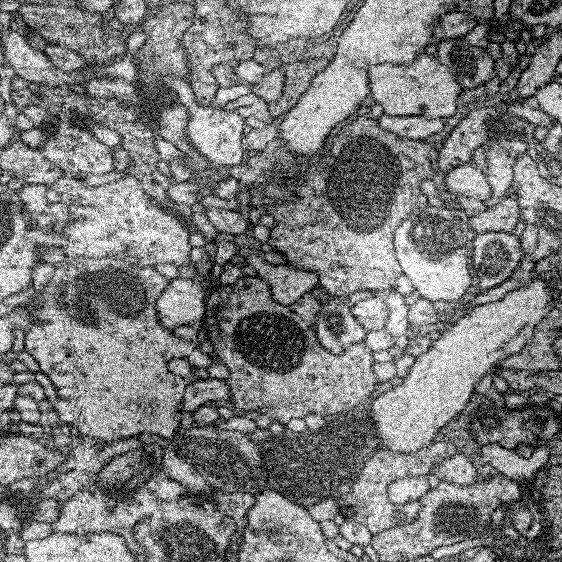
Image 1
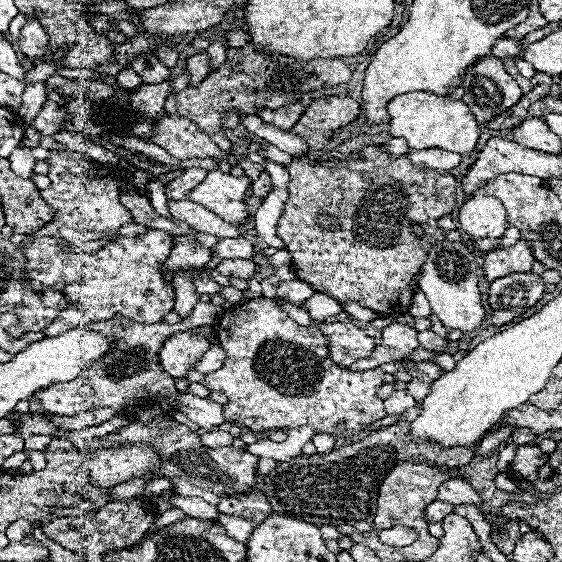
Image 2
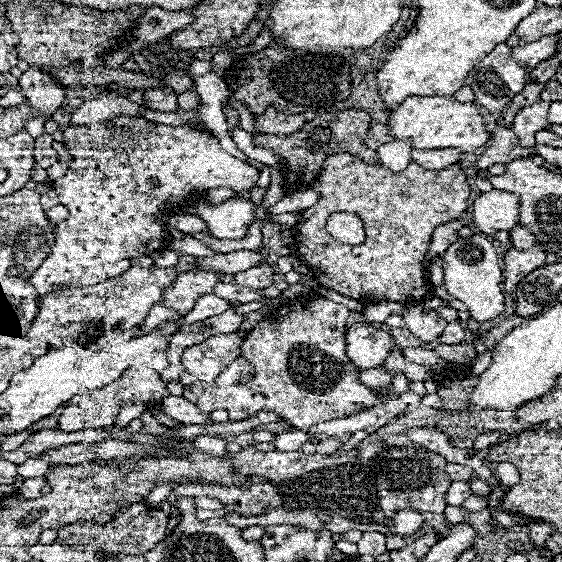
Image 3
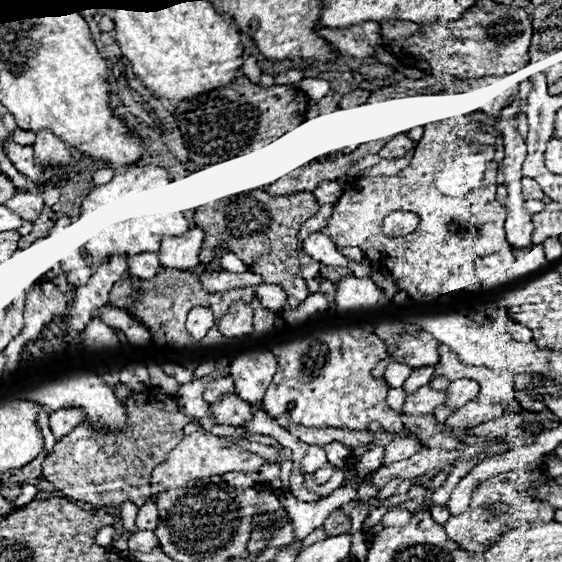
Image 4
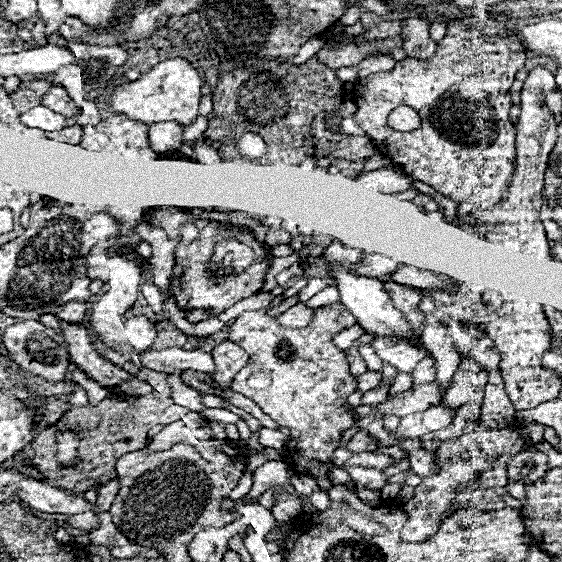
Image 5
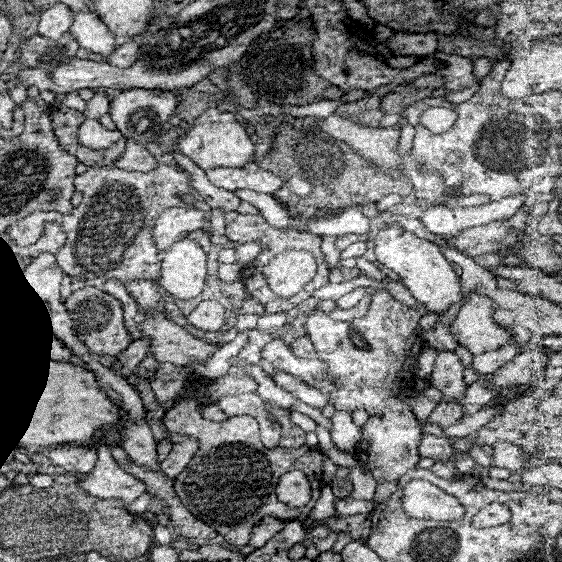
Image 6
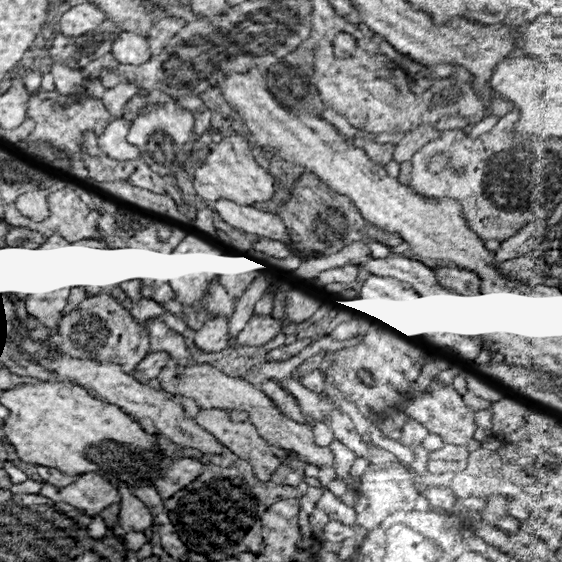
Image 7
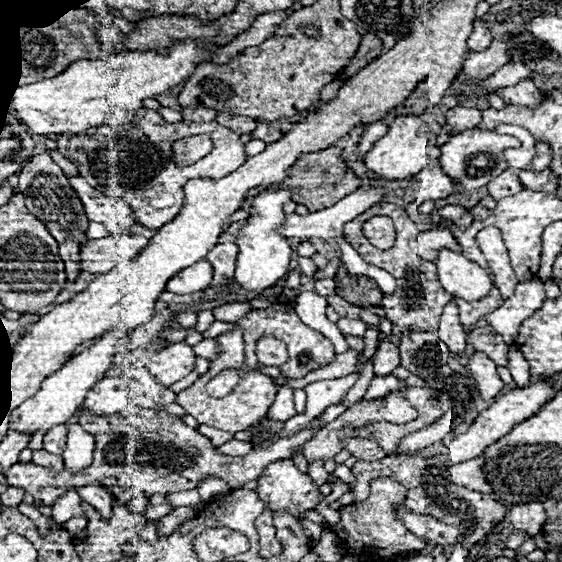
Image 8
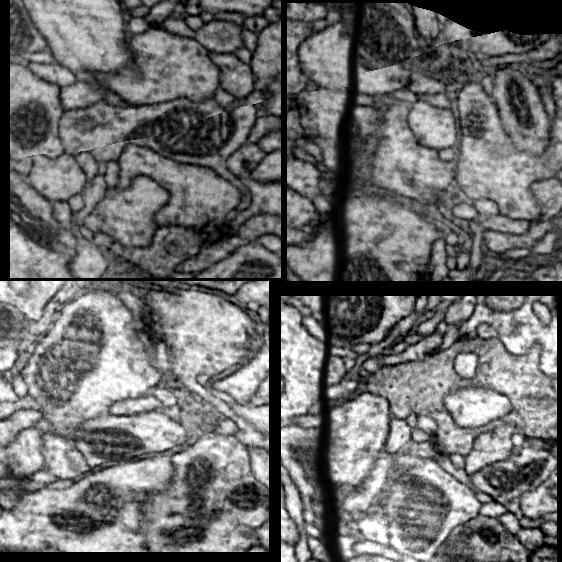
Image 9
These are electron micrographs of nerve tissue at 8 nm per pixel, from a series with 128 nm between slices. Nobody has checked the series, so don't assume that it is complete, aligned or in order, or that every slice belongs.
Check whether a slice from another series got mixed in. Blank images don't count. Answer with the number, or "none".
9

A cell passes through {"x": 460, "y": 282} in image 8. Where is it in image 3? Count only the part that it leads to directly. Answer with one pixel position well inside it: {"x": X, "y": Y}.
{"x": 470, "y": 268}

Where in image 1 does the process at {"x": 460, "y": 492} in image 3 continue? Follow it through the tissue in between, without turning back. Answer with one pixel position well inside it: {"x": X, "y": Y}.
{"x": 408, "y": 490}

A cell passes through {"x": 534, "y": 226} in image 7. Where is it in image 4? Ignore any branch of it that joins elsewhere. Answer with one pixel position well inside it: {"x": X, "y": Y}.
{"x": 354, "y": 299}

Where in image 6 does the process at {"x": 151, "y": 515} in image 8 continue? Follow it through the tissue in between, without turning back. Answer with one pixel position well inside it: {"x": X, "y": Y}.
{"x": 484, "y": 455}

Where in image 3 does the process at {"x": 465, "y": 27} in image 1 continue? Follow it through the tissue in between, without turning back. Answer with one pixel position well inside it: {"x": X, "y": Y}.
{"x": 544, "y": 21}

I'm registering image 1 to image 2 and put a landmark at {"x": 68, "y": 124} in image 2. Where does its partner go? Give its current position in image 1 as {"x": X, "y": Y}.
{"x": 50, "y": 76}

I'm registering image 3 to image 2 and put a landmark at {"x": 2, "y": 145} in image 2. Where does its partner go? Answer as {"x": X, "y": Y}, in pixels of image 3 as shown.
{"x": 17, "y": 176}

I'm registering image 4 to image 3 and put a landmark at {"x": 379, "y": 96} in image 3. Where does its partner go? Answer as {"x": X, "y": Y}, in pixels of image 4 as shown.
{"x": 166, "y": 159}

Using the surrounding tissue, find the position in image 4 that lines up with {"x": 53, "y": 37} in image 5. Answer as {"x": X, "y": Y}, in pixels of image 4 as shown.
{"x": 14, "y": 117}

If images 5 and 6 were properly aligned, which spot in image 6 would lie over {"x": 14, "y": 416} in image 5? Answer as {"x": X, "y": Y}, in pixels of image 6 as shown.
{"x": 75, "y": 386}

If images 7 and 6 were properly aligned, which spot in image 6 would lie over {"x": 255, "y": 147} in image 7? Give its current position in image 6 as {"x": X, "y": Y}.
{"x": 243, "y": 117}

